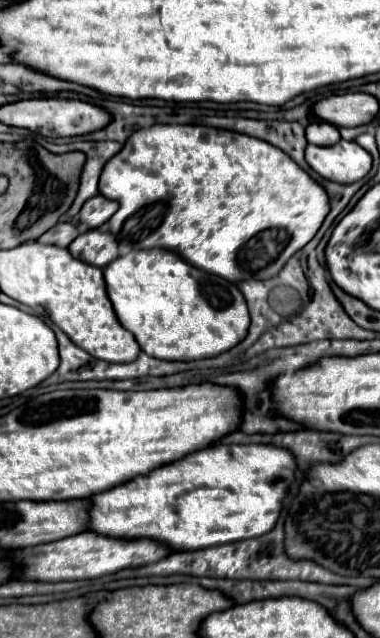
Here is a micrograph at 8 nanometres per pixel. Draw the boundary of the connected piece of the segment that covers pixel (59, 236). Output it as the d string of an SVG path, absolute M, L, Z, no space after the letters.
M60 222L54 228L50 228L48 232L44 232L38 242L42 244L52 244L52 246L60 246L60 248L68 248L68 244L80 234L80 230L70 224L70 222Z

